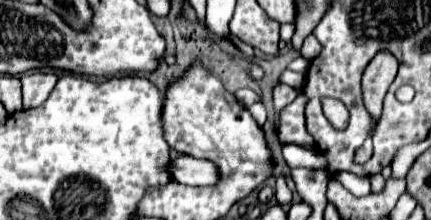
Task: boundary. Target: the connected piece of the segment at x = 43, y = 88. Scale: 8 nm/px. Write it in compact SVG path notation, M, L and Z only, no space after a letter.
M47 67L29 70L19 79L23 89L23 109L35 109L45 103L57 83L57 75Z

